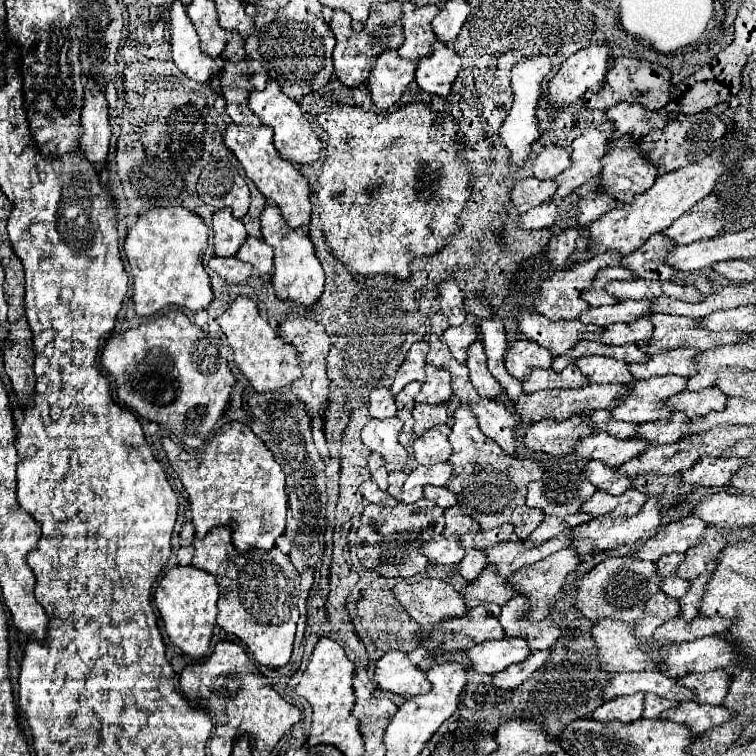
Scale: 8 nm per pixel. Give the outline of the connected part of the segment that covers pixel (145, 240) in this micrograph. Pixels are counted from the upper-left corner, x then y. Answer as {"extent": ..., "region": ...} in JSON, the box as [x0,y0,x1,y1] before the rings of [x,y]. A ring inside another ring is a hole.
{"extent":[125,207,213,317],"region":[[[183,207],[151,209],[139,215],[137,223],[127,231],[125,255],[133,275],[133,301],[141,317],[155,315],[165,305],[179,305],[189,311],[207,309],[213,301],[211,279],[203,269],[209,227],[203,219]]]}

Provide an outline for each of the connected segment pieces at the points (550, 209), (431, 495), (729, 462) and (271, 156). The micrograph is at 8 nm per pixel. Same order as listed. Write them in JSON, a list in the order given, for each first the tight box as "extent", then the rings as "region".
[{"extent":[521,203,561,229],"region":[[[555,203],[549,205],[537,205],[529,209],[521,217],[521,227],[523,229],[547,229],[551,227],[557,219],[561,219],[561,209]]]},{"extent":[425,485,457,507],"region":[[[425,485],[425,499],[431,499],[439,507],[453,507],[457,505],[457,497],[447,489],[447,487],[433,487]]]},{"extent":[681,457,741,487],"region":[[[705,457],[701,461],[697,461],[691,469],[683,471],[681,477],[687,483],[695,483],[695,485],[703,485],[703,487],[727,487],[733,473],[741,467],[741,459],[737,457],[729,457],[729,459],[713,459],[713,457]]]},{"extent":[223,123,311,227],"region":[[[229,123],[223,133],[223,143],[229,151],[235,153],[239,163],[245,169],[245,175],[257,185],[257,189],[273,203],[279,205],[283,219],[291,227],[307,227],[309,215],[311,215],[311,201],[309,201],[309,183],[307,179],[297,171],[297,167],[291,161],[285,161],[279,157],[279,153],[273,147],[273,133],[269,125],[235,125]]]}]

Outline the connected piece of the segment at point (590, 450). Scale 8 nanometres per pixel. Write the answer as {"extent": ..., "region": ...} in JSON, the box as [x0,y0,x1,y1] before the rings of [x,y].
{"extent":[575,431,647,467],"region":[[[599,431],[581,439],[575,445],[575,455],[583,459],[599,459],[611,467],[619,467],[631,457],[643,453],[643,449],[647,449],[647,441],[643,439],[617,439]]]}

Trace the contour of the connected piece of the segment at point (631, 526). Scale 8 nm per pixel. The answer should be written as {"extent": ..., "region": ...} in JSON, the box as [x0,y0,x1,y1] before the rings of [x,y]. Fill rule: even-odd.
{"extent":[573,499,661,555],"region":[[[647,499],[641,511],[633,517],[597,517],[575,529],[573,545],[583,555],[593,549],[615,549],[621,545],[631,545],[643,537],[643,533],[655,533],[659,529],[661,509],[659,501]]]}

